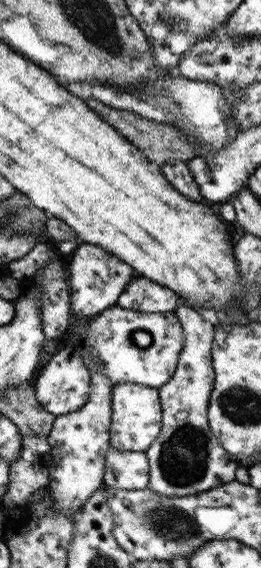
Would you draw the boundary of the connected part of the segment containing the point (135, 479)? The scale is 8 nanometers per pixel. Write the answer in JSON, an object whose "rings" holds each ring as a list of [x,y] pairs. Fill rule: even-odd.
{"rings":[[[111,445],[106,453],[104,485],[131,491],[145,489],[149,470],[146,452],[119,451]]]}

